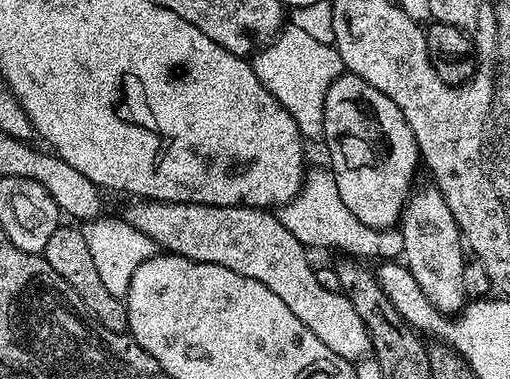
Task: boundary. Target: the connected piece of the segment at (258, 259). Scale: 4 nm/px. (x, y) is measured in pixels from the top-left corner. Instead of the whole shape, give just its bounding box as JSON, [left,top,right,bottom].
[123,199,371,362]

